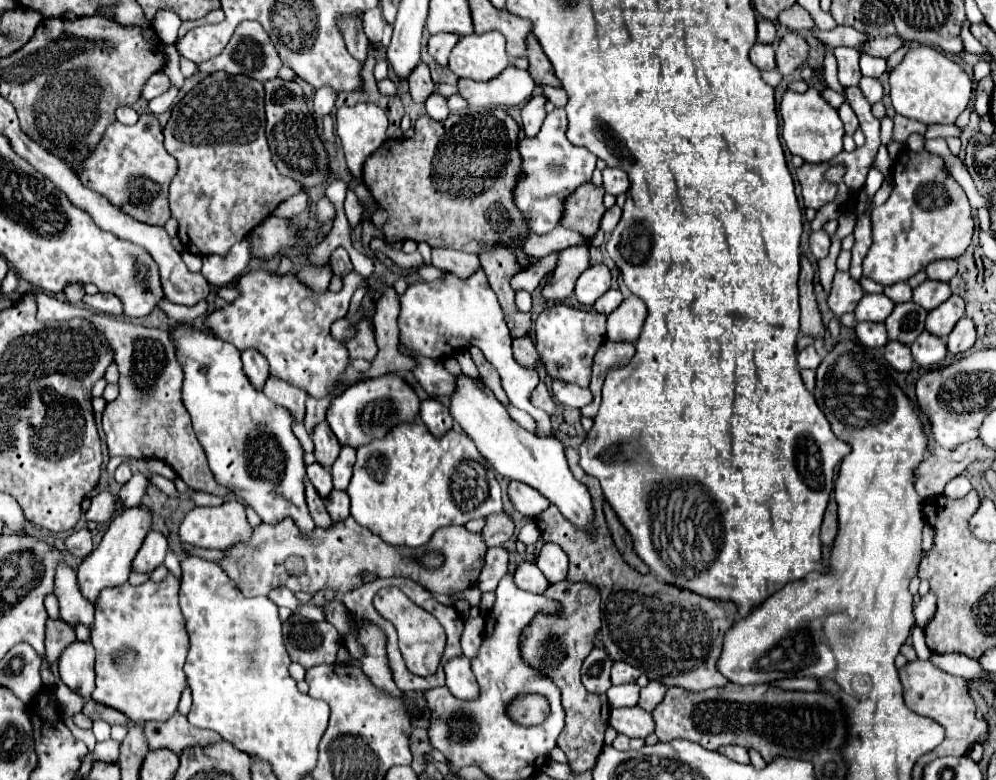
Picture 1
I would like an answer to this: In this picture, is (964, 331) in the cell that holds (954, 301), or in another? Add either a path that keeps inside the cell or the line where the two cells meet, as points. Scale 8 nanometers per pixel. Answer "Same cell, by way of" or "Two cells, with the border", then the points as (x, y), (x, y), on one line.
Two cells, with the border (945, 340), (947, 340), (948, 335), (956, 326), (956, 323), (958, 323), (958, 321), (963, 316), (965, 316)

